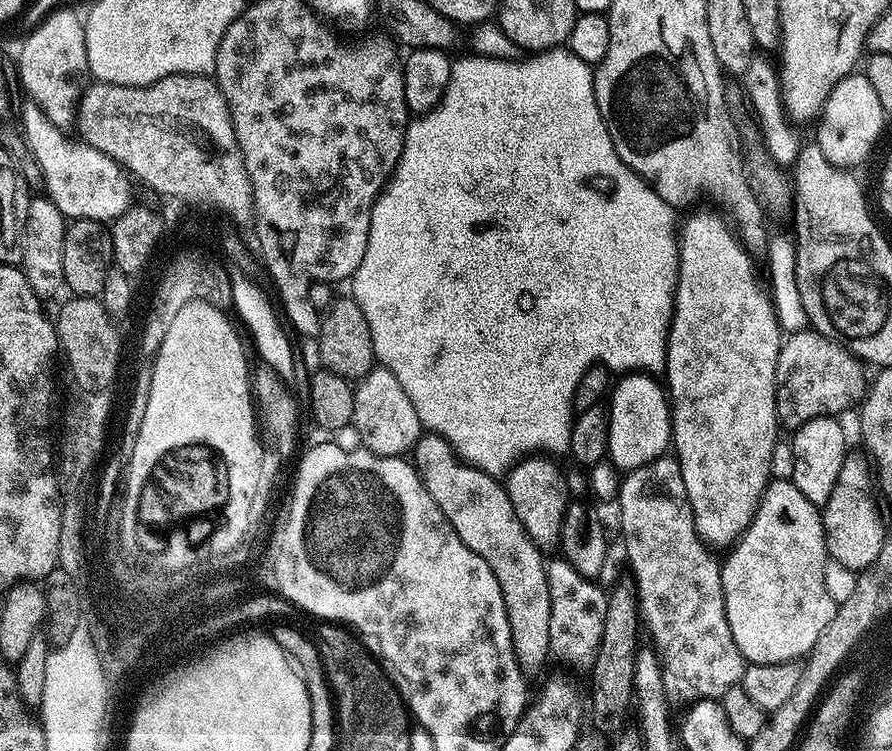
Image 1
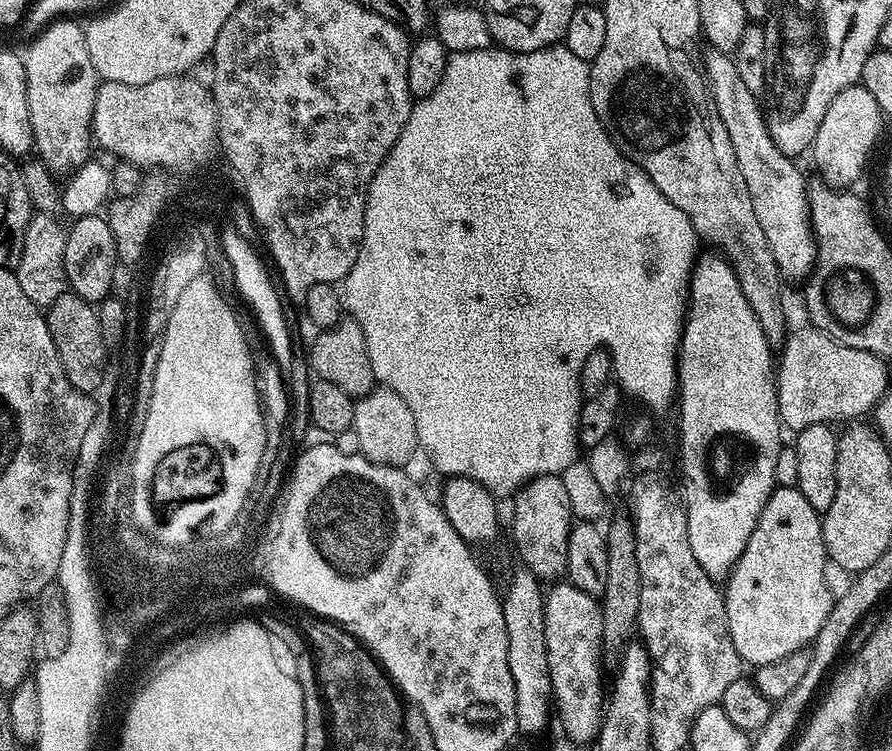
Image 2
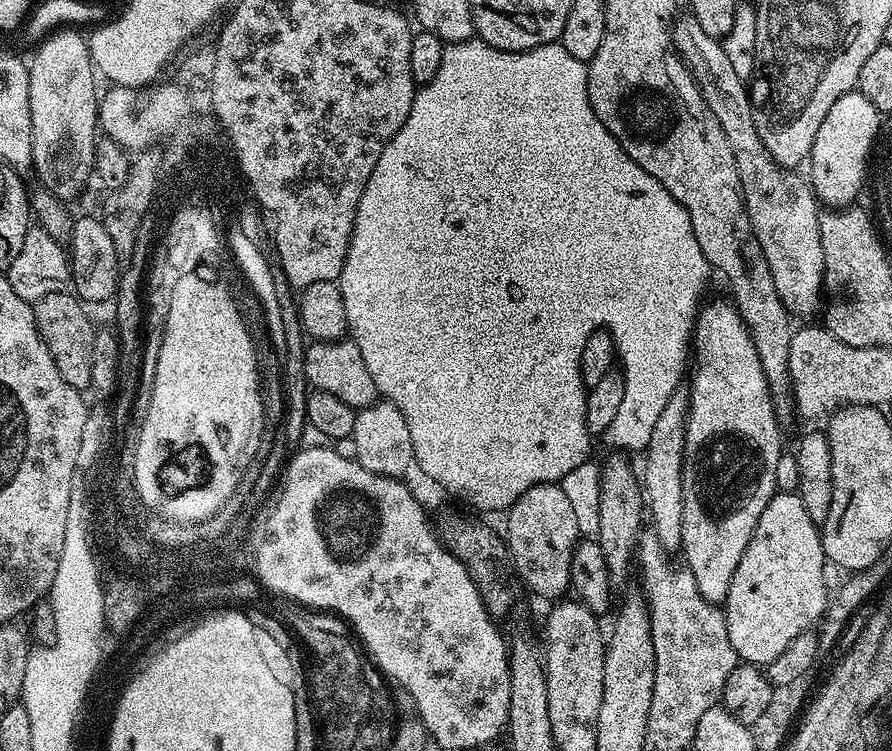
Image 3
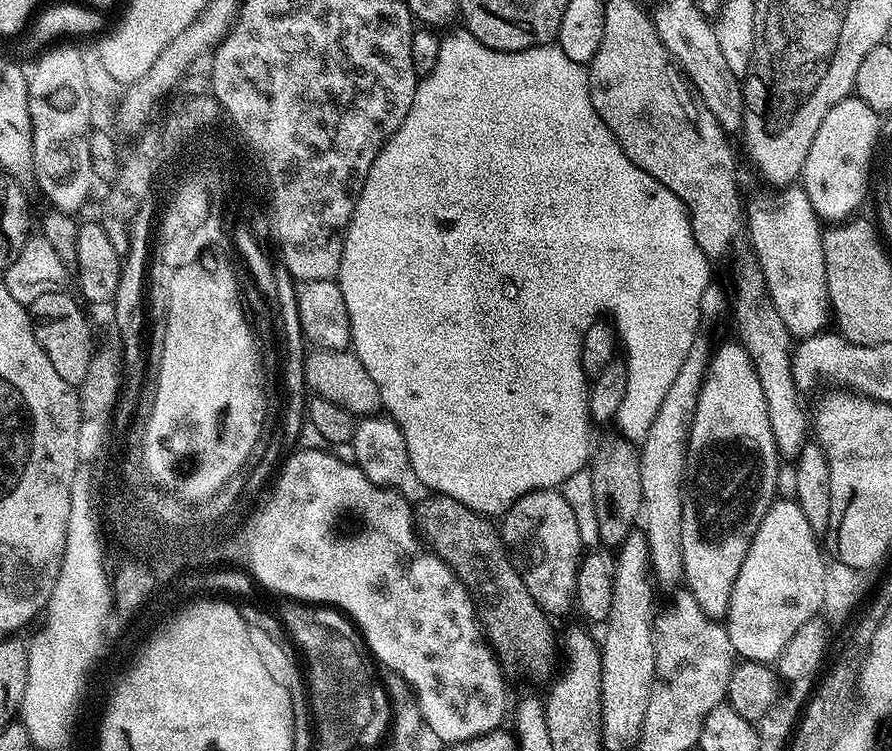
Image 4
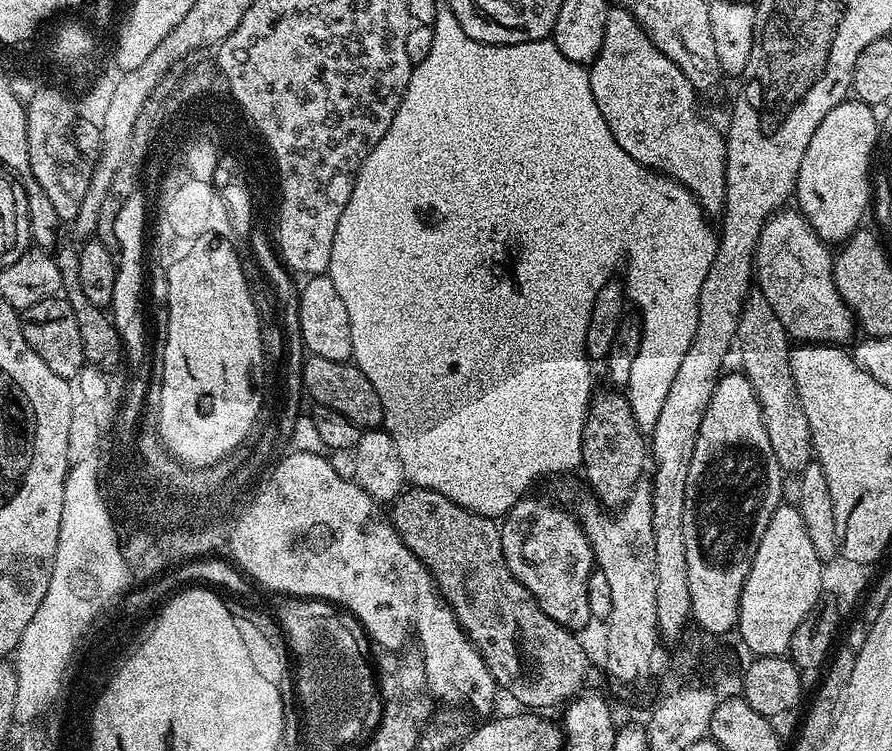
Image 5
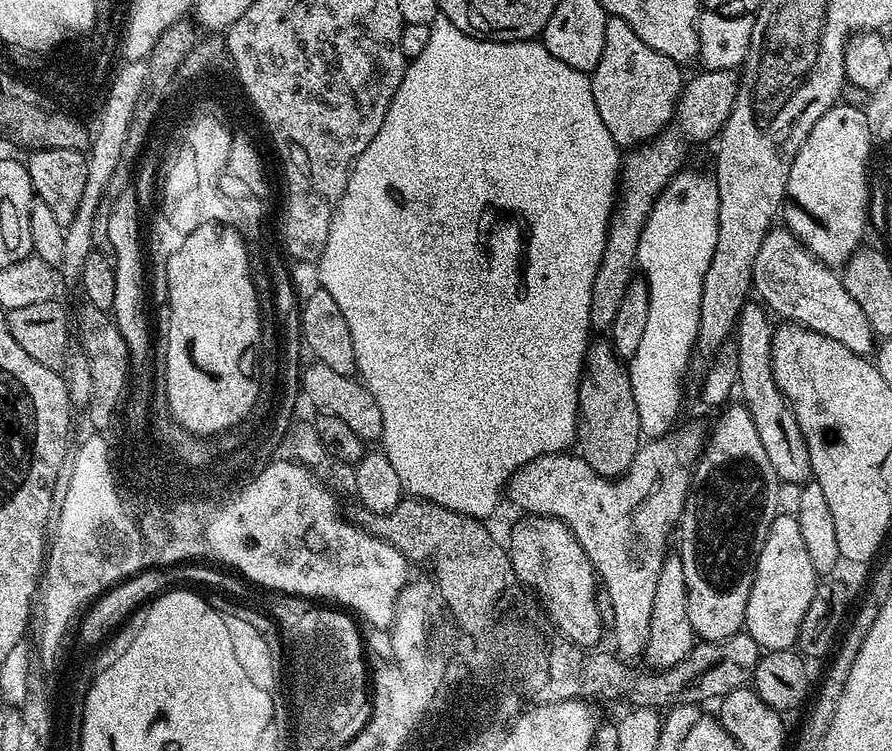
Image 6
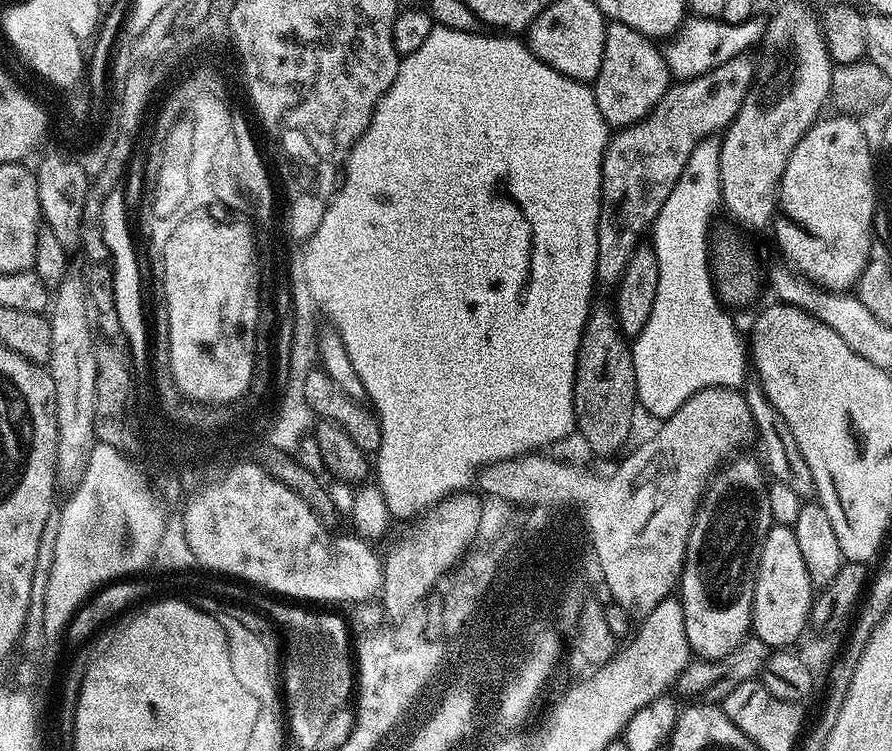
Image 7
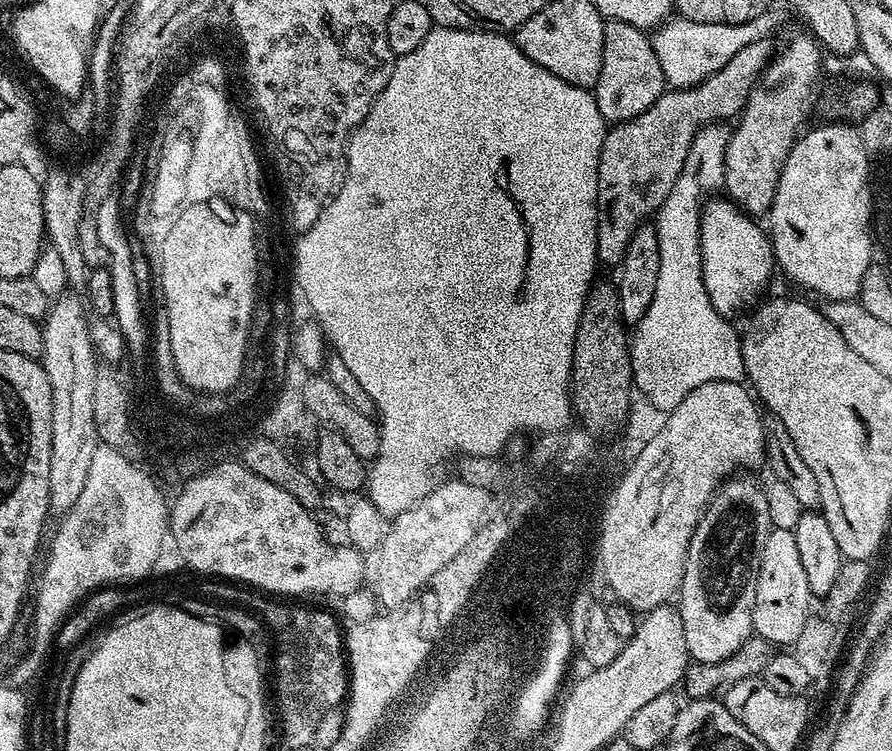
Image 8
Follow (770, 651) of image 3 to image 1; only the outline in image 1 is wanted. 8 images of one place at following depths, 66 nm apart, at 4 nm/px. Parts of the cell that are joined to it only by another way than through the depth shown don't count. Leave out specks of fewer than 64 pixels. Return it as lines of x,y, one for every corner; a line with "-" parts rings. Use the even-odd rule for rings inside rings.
772,480
765,490
759,506
756,507
752,525
736,541
728,554
728,561
725,559
720,569
722,590
726,602
726,618
730,626
730,634
734,634
734,642
738,646
738,650
742,650
745,661
748,664
777,664
807,657
808,653
812,651
814,642
818,642
818,634
822,634
822,630
826,630
826,626
830,626
830,618
834,618
838,607
837,597
832,597
832,592
828,589
828,580
824,577
824,563
829,563
830,557
828,547
824,545
824,518
818,505
810,502
810,498
806,498
806,494
802,494
802,490
798,490
798,486
794,486
791,480

